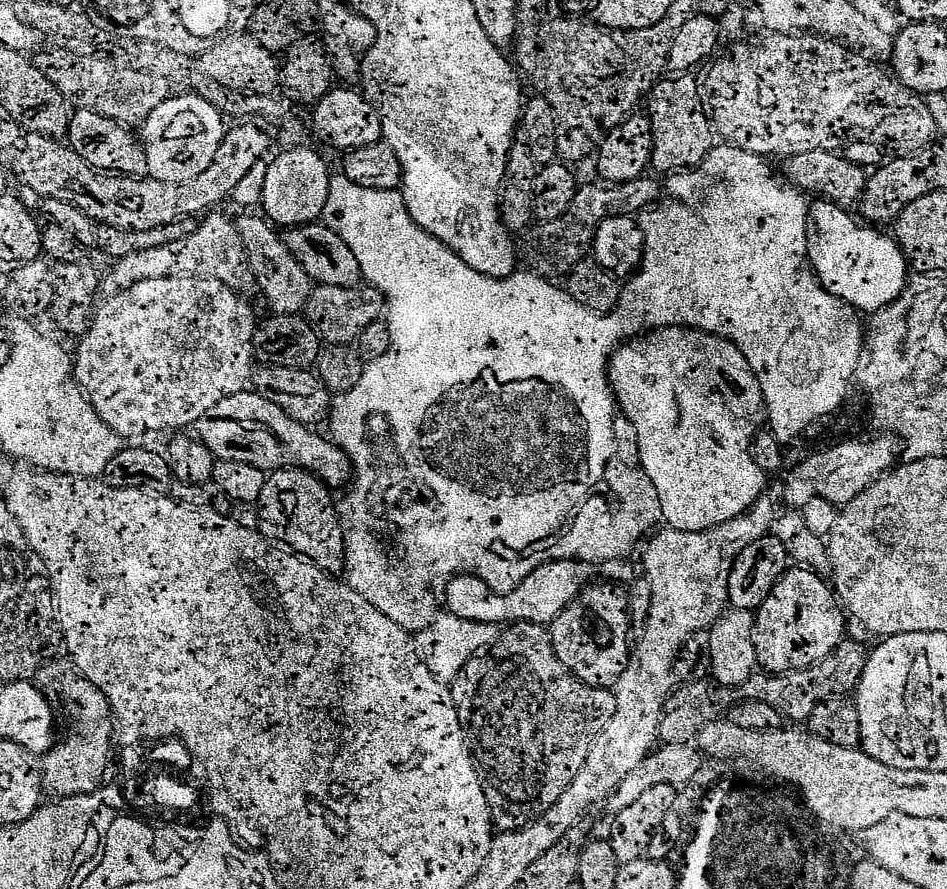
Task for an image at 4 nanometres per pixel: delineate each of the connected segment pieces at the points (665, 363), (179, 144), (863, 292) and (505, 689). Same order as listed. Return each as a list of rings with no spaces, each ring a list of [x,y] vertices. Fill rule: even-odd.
[[[662,328],[659,330],[649,331],[647,334],[641,335],[639,338],[633,339],[631,342],[625,343],[623,346],[617,347],[615,351],[611,353],[610,363],[606,369],[606,375],[610,385],[610,391],[612,395],[616,397],[616,402],[619,411],[622,413],[623,418],[629,420],[629,422],[633,424],[634,429],[636,429],[636,431],[638,432],[638,450],[641,454],[641,469],[643,475],[647,478],[647,480],[650,481],[650,483],[658,492],[658,498],[660,499],[662,506],[662,514],[664,515],[663,523],[667,525],[667,527],[673,528],[674,530],[678,530],[679,532],[701,532],[702,530],[710,530],[714,526],[722,526],[723,524],[725,524],[726,522],[730,522],[734,518],[738,518],[743,514],[743,512],[748,511],[748,509],[751,508],[753,504],[755,504],[757,499],[757,493],[755,491],[747,492],[747,490],[744,489],[744,487],[746,487],[748,484],[750,473],[744,468],[738,468],[738,438],[744,438],[744,436],[742,436],[742,432],[740,432],[740,430],[744,430],[744,422],[740,422],[740,428],[738,428],[738,418],[740,418],[740,416],[736,416],[736,418],[732,418],[732,416],[726,416],[726,420],[724,420],[724,400],[722,400],[722,394],[720,394],[720,392],[716,392],[716,388],[714,388],[714,386],[718,386],[720,382],[718,382],[718,380],[716,380],[716,382],[710,382],[710,380],[702,380],[702,374],[708,374],[708,372],[696,372],[696,370],[698,370],[700,366],[702,366],[702,368],[706,368],[706,370],[708,370],[708,366],[706,366],[706,358],[704,358],[704,354],[700,356],[698,352],[694,352],[694,350],[690,348],[690,344],[688,344],[688,342],[692,342],[692,340],[694,340],[694,342],[698,342],[698,340],[696,340],[696,331],[689,330],[687,328]],[[688,392],[692,392],[692,394],[694,394],[694,406],[696,406],[696,408],[692,408],[692,412],[688,414],[688,422],[684,422],[684,416],[686,416],[686,414],[680,414],[680,412],[676,412],[676,408],[680,410],[680,406],[688,406],[688,402],[690,402],[690,400],[688,400],[688,398],[684,396],[684,394],[688,394]],[[678,414],[680,414],[680,418],[682,418],[682,424],[676,424],[676,420],[674,420],[674,424],[672,424],[672,420],[668,420],[668,418],[678,418]],[[728,422],[736,424],[732,432],[730,432],[730,428],[728,428],[728,426],[724,426],[724,424],[728,424]]]
[[[181,94],[156,106],[142,131],[147,175],[164,183],[182,183],[198,178],[210,166],[218,146],[222,145],[226,121],[210,102],[197,95]]]
[[[813,203],[810,208],[810,235],[806,257],[812,271],[816,273],[816,279],[830,294],[834,294],[839,300],[844,300],[861,313],[865,312],[864,314],[881,311],[889,304],[899,301],[904,283],[908,280],[908,274],[910,275],[910,267],[897,241],[891,235],[883,236],[880,233],[883,231],[861,222],[855,215],[852,217],[848,213],[851,211],[845,210],[839,204],[816,203]]]
[[[513,623],[507,631],[509,632],[505,636],[503,633],[496,643],[487,649],[483,658],[472,660],[464,667],[463,672],[456,677],[451,685],[451,689],[458,718],[461,722],[466,722],[464,729],[467,732],[467,738],[471,741],[471,749],[475,755],[476,773],[480,776],[480,785],[486,794],[486,802],[492,811],[492,823],[500,832],[516,832],[520,828],[525,828],[532,821],[537,820],[542,814],[546,814],[546,810],[550,810],[550,806],[554,806],[554,802],[558,802],[558,798],[562,798],[562,794],[566,794],[570,782],[574,782],[574,778],[578,778],[578,774],[582,770],[582,766],[586,762],[598,734],[602,734],[602,730],[608,725],[610,718],[614,718],[616,693],[607,688],[594,688],[586,685],[576,676],[573,676],[555,656],[552,635],[547,627]]]

